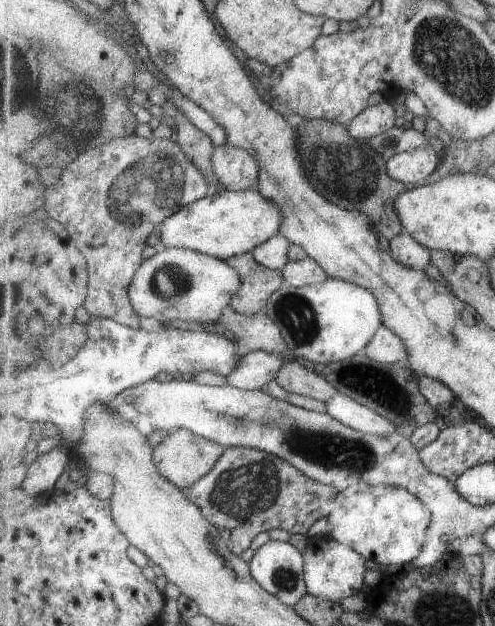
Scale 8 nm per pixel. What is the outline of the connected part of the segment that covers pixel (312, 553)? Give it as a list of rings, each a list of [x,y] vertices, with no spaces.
[[[333,537],[311,538],[304,552],[306,583],[309,594],[333,602],[341,602],[361,591],[365,585],[366,559],[355,549],[339,543]]]

